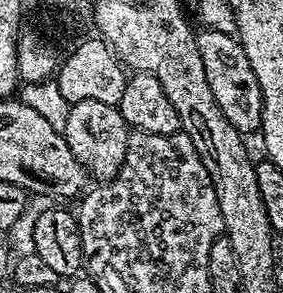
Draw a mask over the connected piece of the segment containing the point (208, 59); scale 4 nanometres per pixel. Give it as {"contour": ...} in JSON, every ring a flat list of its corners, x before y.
{"contour":[[204,28,196,32,198,54,202,54,202,66,206,66,206,82,210,82,210,90,214,94,214,102,226,114,230,126,234,126,241,134,256,132,260,127,264,95,258,86,258,78,254,78,254,70,250,66,250,58,246,58,244,48,239,39,230,34,218,34,218,30]]}

